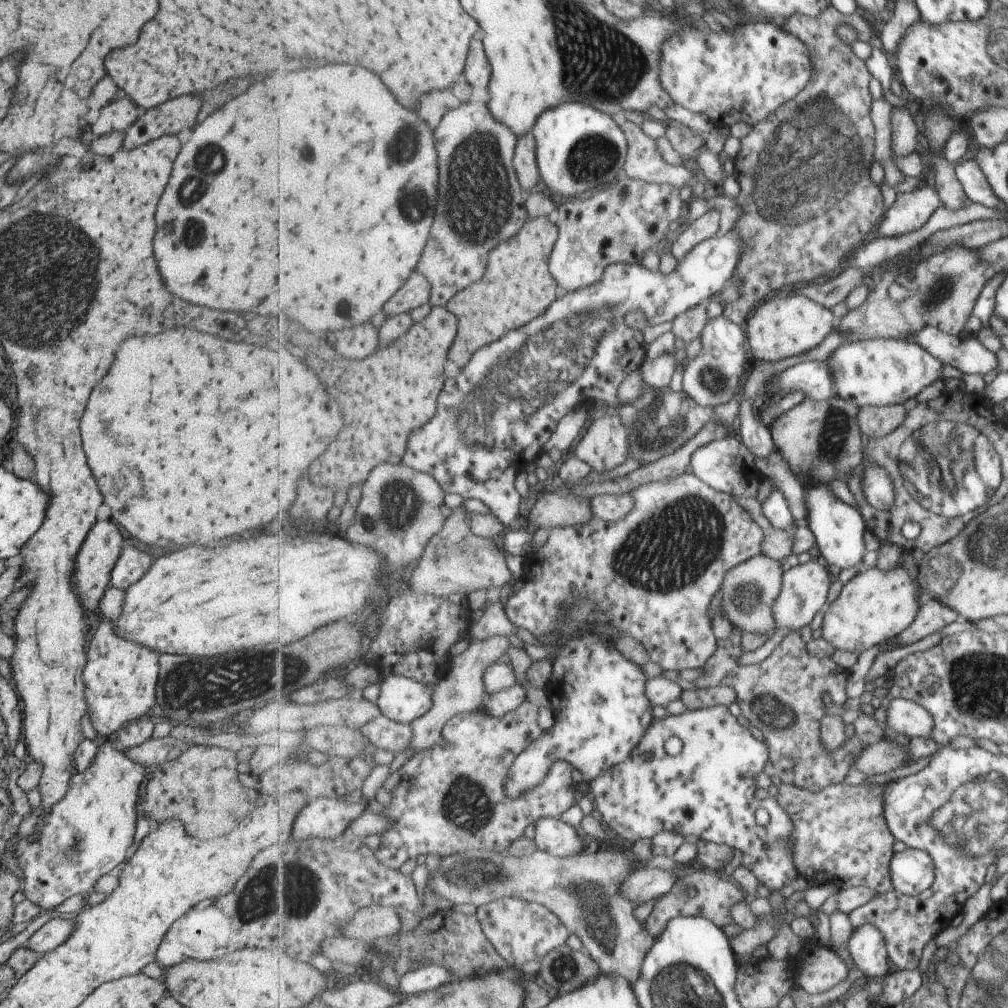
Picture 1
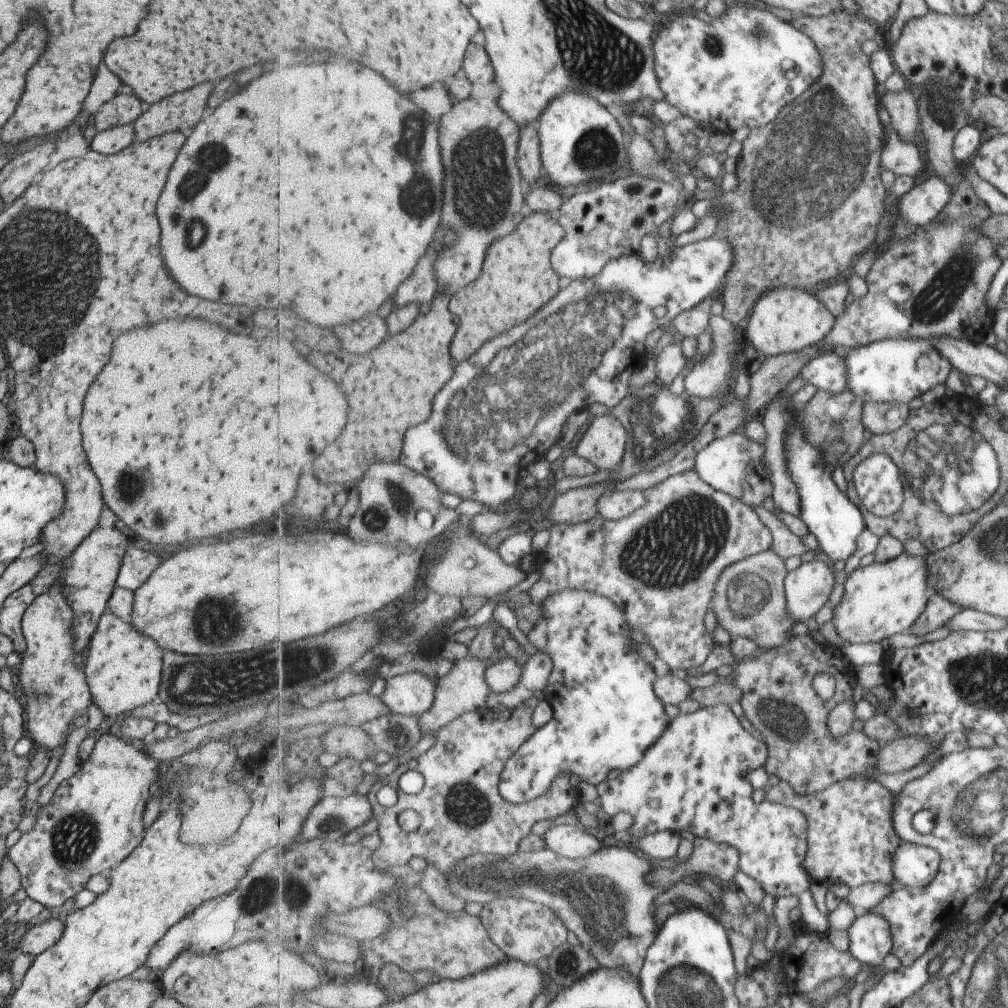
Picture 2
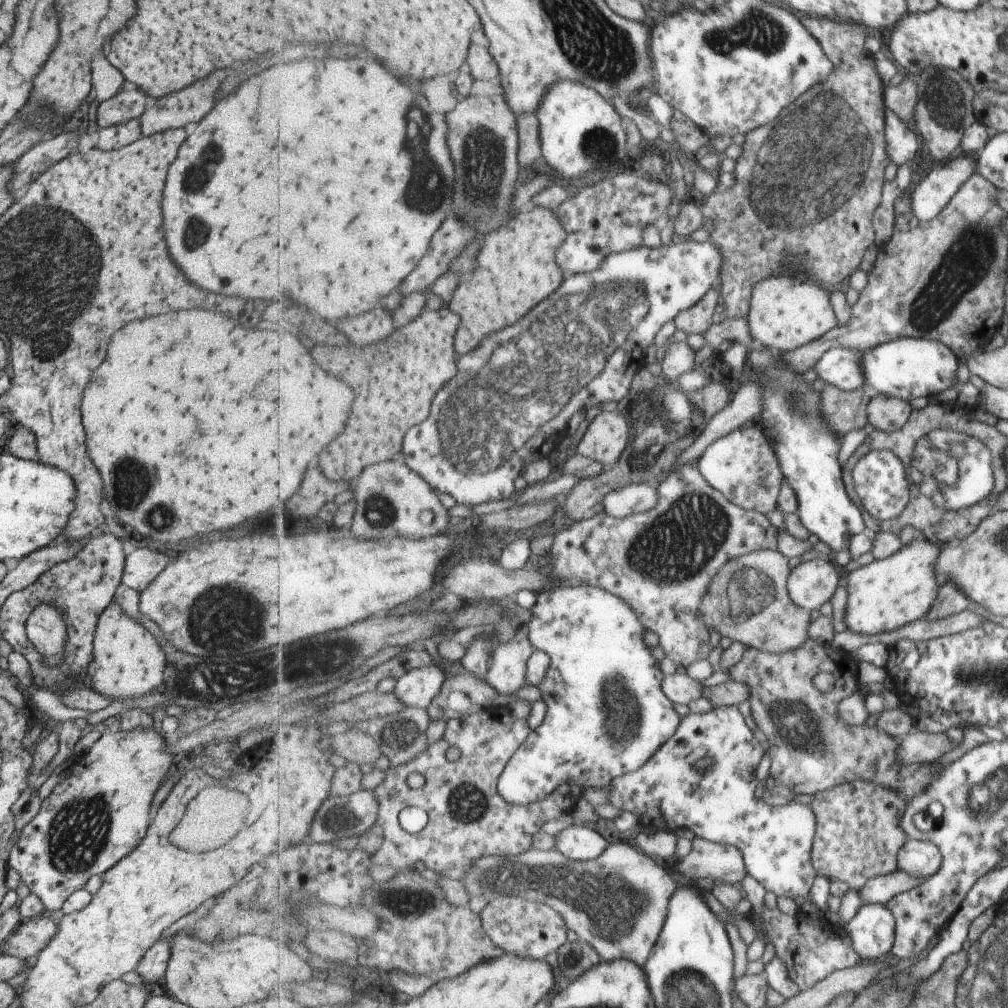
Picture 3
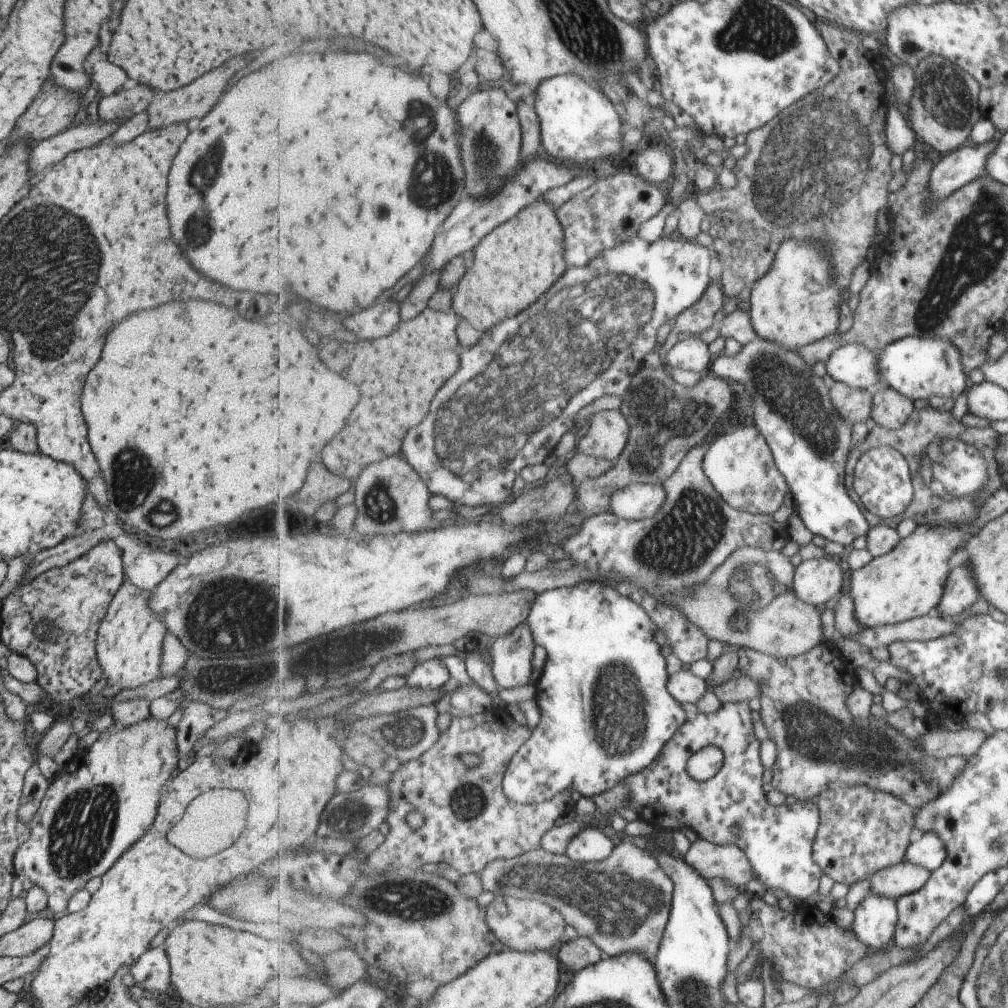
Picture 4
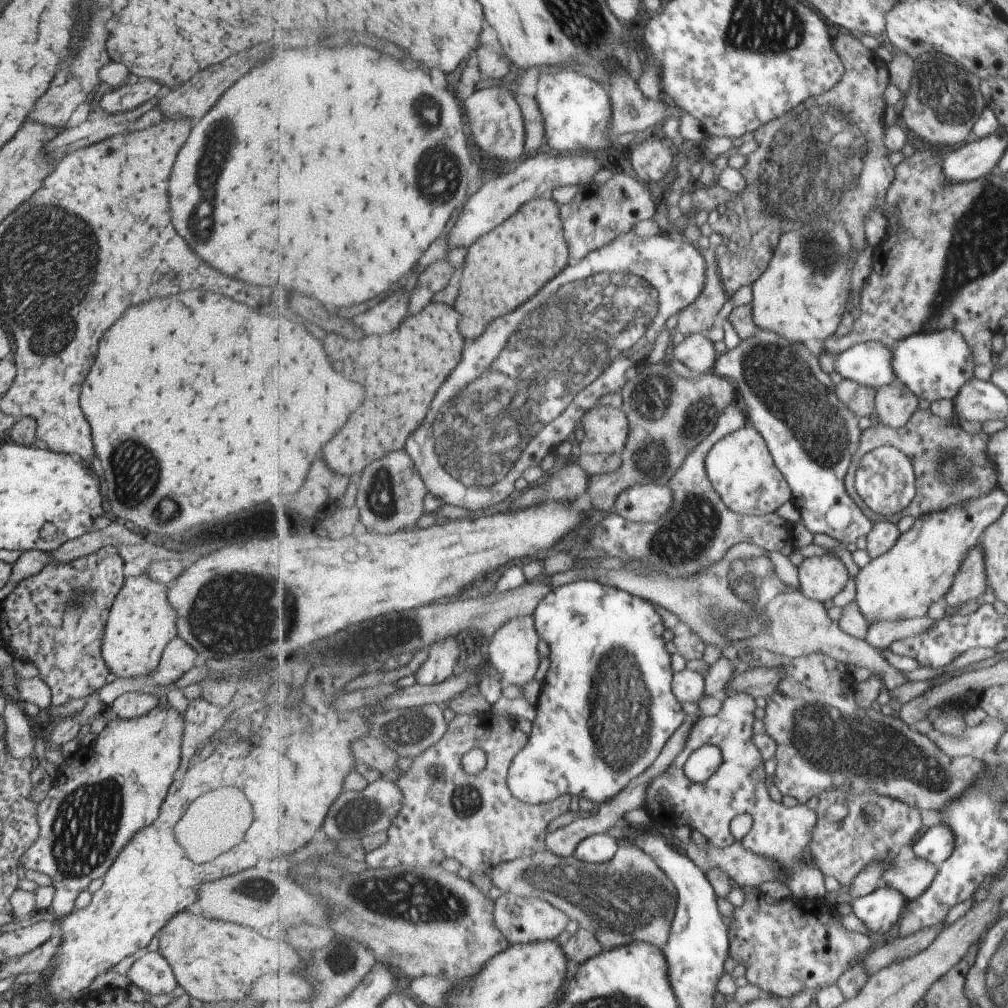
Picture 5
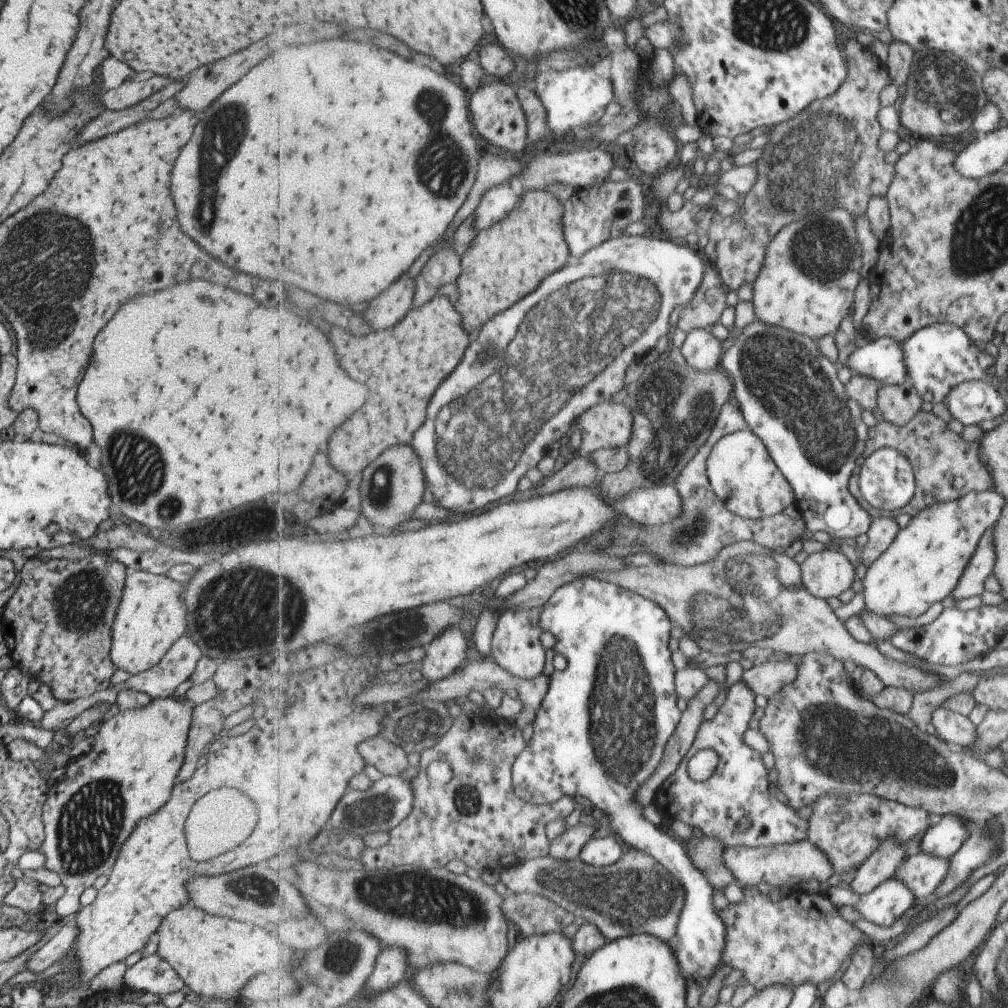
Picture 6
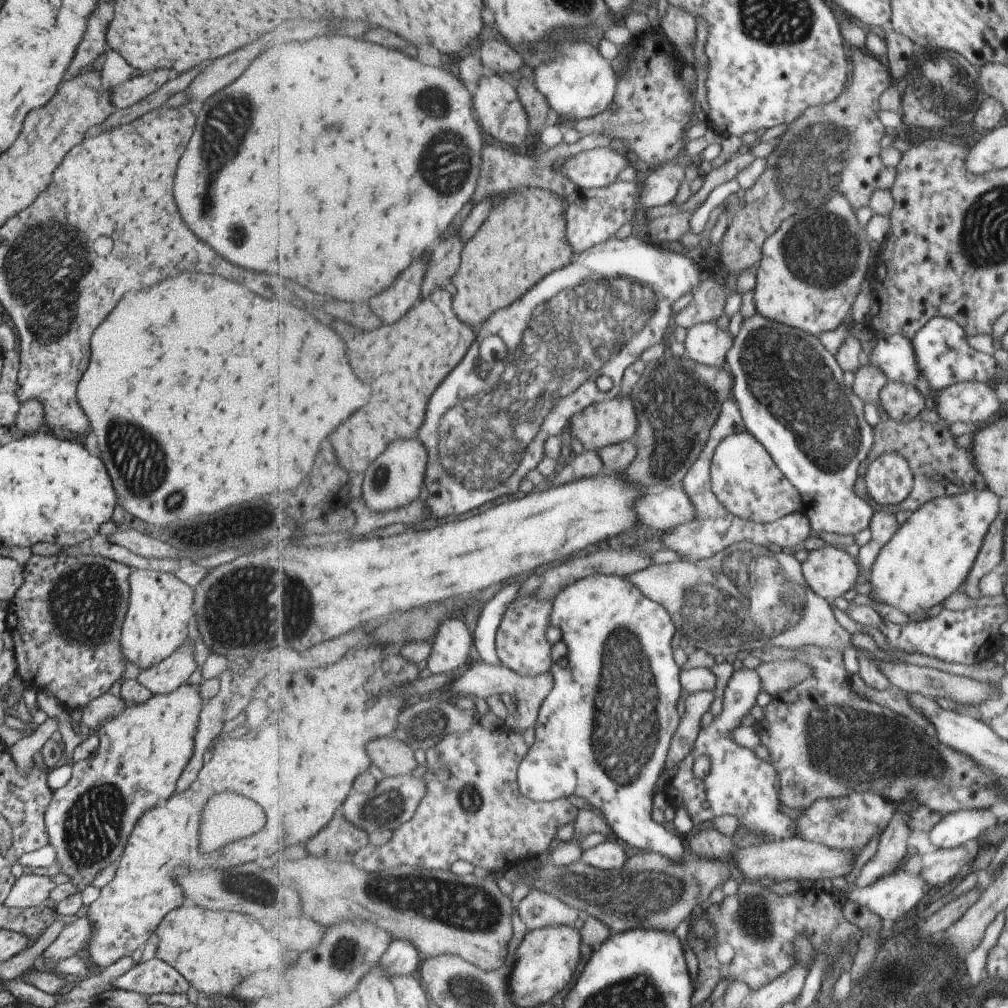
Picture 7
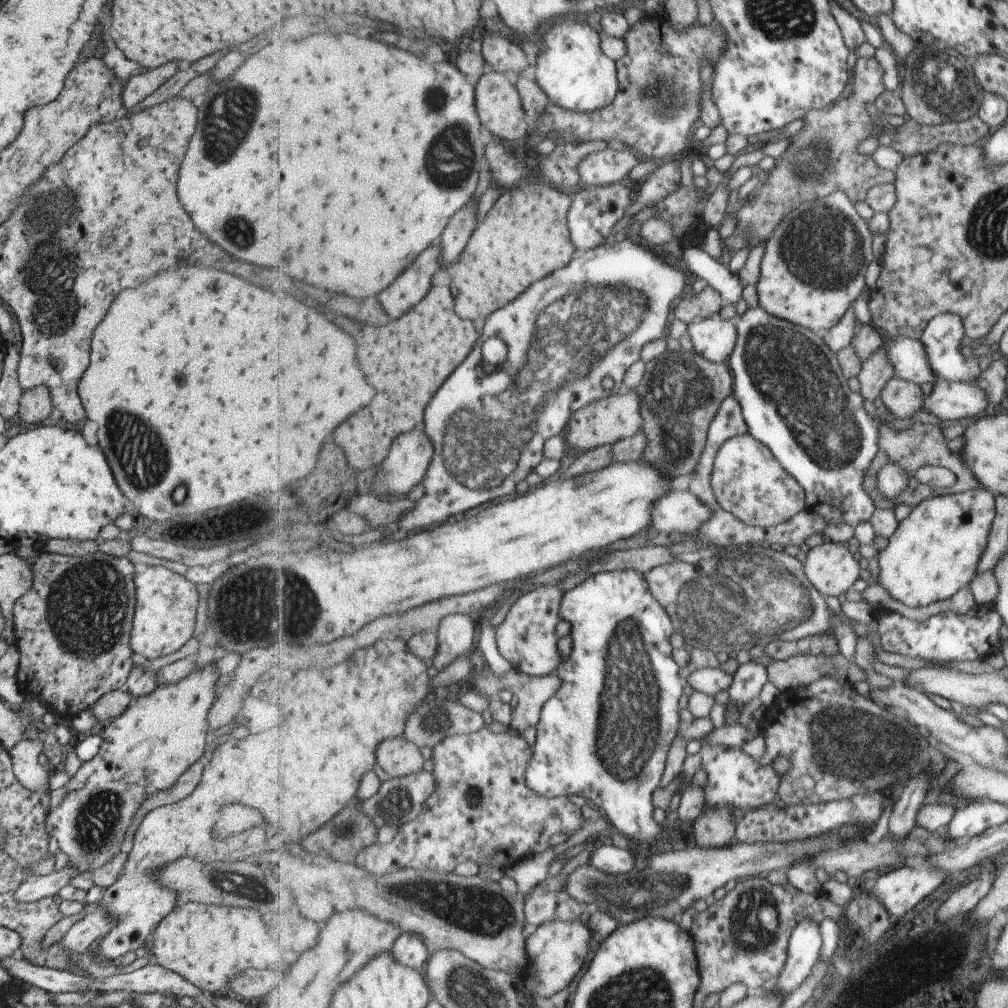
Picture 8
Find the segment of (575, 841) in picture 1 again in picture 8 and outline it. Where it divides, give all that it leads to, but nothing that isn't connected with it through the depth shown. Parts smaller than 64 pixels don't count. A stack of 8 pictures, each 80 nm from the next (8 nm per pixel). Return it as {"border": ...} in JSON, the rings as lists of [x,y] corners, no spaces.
{"border":[[[603,845],[594,848],[588,863],[607,875],[624,875],[635,869],[633,854],[614,845]]]}

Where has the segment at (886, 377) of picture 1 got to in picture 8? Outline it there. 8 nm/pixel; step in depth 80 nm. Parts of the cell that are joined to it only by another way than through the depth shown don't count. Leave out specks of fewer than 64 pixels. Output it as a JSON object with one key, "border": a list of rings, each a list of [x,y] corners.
{"border":[[[941,313],[930,320],[925,332],[920,337],[927,347],[932,367],[939,379],[945,379],[947,382],[971,382],[991,362],[988,355],[981,354],[979,358],[971,357],[971,355],[967,358],[961,356],[957,348],[959,348],[963,335],[964,328],[961,319],[955,313]]]}

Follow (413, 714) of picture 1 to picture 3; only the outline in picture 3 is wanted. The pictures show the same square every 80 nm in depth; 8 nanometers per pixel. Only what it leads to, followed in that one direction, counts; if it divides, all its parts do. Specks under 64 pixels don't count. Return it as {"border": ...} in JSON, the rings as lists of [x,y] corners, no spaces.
{"border":[[[431,663],[408,671],[397,680],[393,691],[406,704],[406,708],[428,709],[433,699],[442,691],[448,678],[444,669]]]}

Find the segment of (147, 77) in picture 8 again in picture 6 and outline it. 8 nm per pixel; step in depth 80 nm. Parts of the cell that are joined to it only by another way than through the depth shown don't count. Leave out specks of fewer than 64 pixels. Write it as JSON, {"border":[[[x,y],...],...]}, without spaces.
{"border":[[[159,75],[151,76],[143,81],[134,80],[134,78],[125,79],[119,86],[102,93],[99,100],[105,109],[120,111],[151,96],[163,88],[168,81],[169,78]]]}

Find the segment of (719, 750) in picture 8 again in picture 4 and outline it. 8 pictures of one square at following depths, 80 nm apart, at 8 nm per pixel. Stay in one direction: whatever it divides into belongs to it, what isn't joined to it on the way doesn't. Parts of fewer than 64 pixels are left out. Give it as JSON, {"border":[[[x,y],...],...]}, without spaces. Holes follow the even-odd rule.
{"border":[[[749,702],[728,703],[714,714],[698,713],[694,720],[689,720],[677,732],[677,735],[666,744],[661,756],[638,775],[625,780],[632,790],[631,808],[642,818],[654,824],[659,830],[691,829],[700,839],[706,839],[717,845],[739,846],[747,854],[757,879],[772,890],[782,890],[792,899],[799,902],[807,900],[811,894],[818,894],[823,870],[813,857],[813,848],[820,826],[820,810],[818,804],[809,801],[783,803],[777,807],[771,804],[771,796],[767,796],[767,788],[763,788],[763,762],[761,759],[761,743],[753,732],[751,706]],[[717,746],[724,754],[723,767],[713,778],[697,781],[687,772],[689,760],[707,748]]]}

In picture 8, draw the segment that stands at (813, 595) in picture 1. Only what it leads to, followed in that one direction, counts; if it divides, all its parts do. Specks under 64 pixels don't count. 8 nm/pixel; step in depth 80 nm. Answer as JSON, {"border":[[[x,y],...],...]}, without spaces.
{"border":[[[825,539],[807,553],[804,569],[811,584],[823,596],[837,597],[851,590],[861,578],[863,565],[862,559],[846,543]]]}

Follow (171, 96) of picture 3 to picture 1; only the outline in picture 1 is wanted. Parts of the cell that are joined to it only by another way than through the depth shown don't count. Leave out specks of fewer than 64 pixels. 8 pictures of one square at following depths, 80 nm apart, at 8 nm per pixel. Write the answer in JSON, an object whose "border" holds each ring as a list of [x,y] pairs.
{"border":[[[199,96],[173,97],[148,108],[125,130],[122,148],[137,148],[161,135],[175,135],[181,130],[193,128],[199,108]]]}

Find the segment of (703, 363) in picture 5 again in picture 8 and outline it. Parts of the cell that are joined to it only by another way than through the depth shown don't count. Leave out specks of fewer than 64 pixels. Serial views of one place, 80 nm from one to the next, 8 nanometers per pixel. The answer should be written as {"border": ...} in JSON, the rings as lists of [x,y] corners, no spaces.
{"border":[[[720,312],[705,320],[698,320],[691,323],[688,325],[687,332],[693,344],[692,350],[701,353],[713,362],[728,362],[738,344],[738,325],[736,321],[724,319]]]}

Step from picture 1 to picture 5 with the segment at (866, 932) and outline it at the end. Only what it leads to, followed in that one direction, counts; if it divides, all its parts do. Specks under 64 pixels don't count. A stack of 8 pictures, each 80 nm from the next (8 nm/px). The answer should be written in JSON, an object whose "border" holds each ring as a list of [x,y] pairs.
{"border":[[[881,886],[865,898],[855,898],[851,904],[855,914],[867,922],[879,942],[893,935],[903,910],[908,907],[908,898],[896,888]]]}

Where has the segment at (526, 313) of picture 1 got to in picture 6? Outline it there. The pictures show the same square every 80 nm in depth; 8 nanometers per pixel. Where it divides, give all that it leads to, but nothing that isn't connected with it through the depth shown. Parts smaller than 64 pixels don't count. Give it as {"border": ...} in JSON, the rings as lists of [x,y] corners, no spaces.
{"border":[[[530,190],[507,216],[478,232],[463,254],[463,273],[457,280],[460,296],[454,304],[469,332],[482,328],[494,316],[515,306],[549,274],[573,262],[574,255],[565,235],[565,212],[565,203],[555,193]]]}

